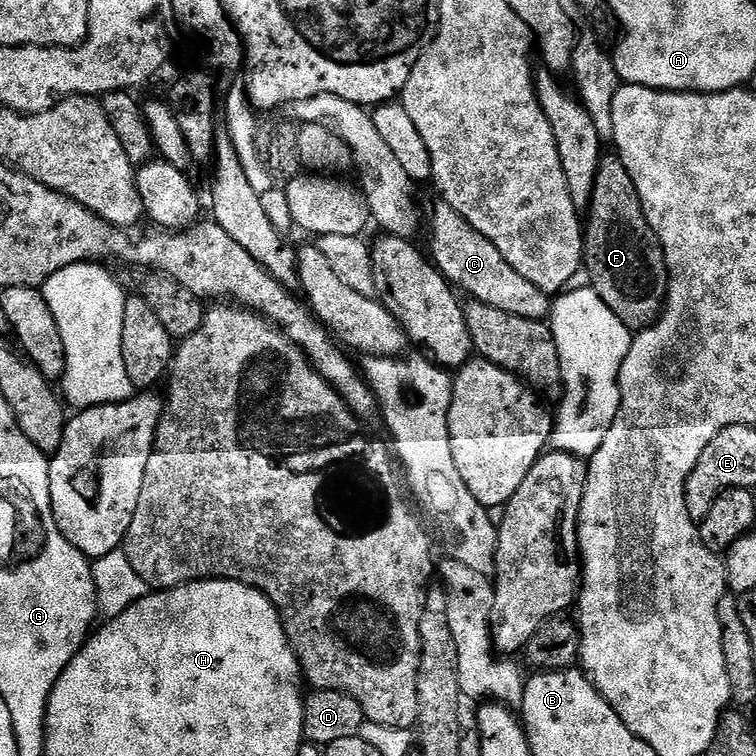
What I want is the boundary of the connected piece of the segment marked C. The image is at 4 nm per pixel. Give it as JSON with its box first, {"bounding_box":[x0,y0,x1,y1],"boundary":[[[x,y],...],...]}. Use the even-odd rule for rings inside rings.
{"bounding_box":[426,202,552,320],"boundary":[[[437,202],[433,206],[432,217],[426,220],[426,232],[427,228],[427,251],[432,263],[461,293],[469,292],[475,303],[485,304],[494,310],[506,310],[506,314],[518,314],[520,318],[531,320],[549,319],[552,310],[549,293],[538,290],[534,282],[522,278],[522,274],[518,274],[518,270],[502,258],[498,246],[478,234],[478,230],[474,230],[474,226],[470,226],[470,222],[466,222],[466,218],[462,218],[462,214],[458,214],[449,204]]]}

